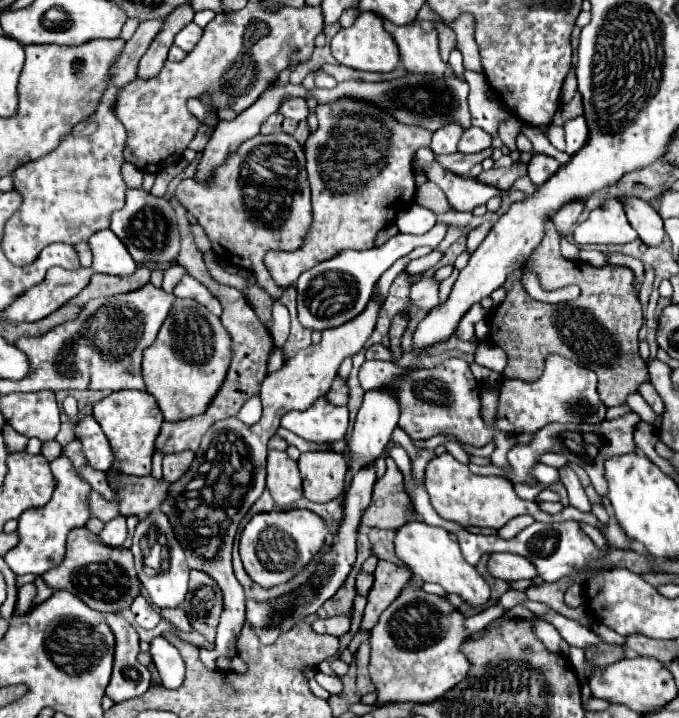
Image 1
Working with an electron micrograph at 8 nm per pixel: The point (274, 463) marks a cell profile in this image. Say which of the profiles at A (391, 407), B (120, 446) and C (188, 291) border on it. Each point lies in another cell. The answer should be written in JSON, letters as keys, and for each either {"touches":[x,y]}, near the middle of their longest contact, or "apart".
{"A":"apart","B":"apart","C":"apart"}

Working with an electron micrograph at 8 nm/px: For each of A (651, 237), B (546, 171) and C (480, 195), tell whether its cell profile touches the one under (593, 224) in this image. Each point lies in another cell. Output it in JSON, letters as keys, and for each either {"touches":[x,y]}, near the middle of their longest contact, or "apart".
{"A":{"touches":[627,218]},"B":"apart","C":"apart"}

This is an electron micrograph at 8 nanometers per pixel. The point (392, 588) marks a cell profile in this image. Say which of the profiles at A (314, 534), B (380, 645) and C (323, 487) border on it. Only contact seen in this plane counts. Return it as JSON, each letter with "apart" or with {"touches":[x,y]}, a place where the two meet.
{"A":"apart","B":{"touches":[386,606]},"C":"apart"}

